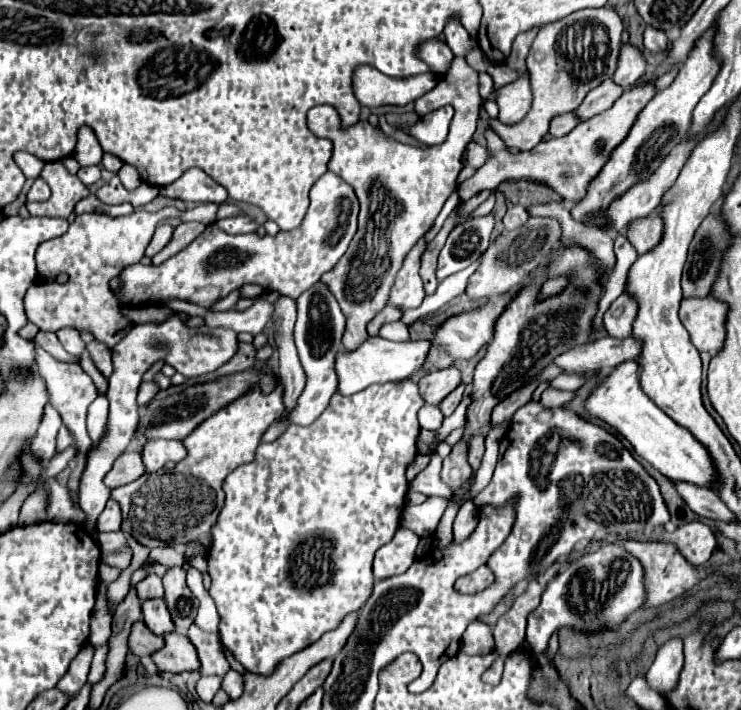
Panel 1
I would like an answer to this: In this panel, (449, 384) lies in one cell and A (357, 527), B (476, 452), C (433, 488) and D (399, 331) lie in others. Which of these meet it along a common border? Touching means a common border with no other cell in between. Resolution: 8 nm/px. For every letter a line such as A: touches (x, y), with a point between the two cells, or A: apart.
A: touches (419, 393)
B: apart
C: apart
D: apart

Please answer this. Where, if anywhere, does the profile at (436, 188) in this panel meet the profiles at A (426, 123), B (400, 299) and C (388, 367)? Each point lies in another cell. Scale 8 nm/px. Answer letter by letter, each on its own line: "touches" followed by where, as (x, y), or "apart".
A: touches (447, 135)
B: touches (400, 268)
C: touches (355, 346)

